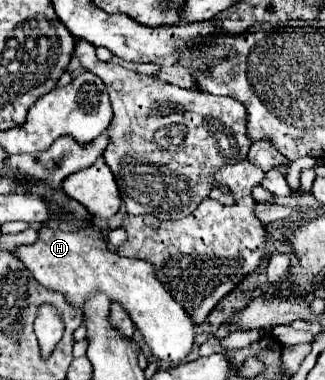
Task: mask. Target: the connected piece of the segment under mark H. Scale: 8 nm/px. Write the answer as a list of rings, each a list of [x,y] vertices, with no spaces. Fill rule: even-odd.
[[[40,183],[26,185],[22,189],[48,197],[52,213],[50,221],[38,229],[38,241],[16,249],[18,259],[28,267],[34,279],[44,287],[62,293],[66,301],[80,311],[84,311],[90,295],[108,295],[110,303],[118,303],[130,315],[134,327],[142,333],[150,353],[158,361],[182,363],[194,347],[194,323],[156,279],[152,265],[140,259],[122,259],[110,251],[106,239],[100,235],[100,227],[94,223],[94,217],[88,215],[80,203],[68,199],[62,189],[54,191]]]

